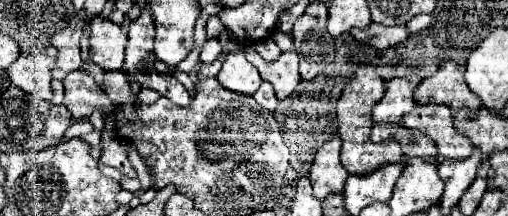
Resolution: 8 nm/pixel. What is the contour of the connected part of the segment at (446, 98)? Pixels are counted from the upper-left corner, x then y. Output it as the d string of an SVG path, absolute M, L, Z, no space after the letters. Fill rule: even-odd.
M446 61L438 67L438 71L426 77L416 93L416 103L420 105L448 105L454 109L470 109L470 115L476 115L480 109L478 97L466 87L464 73L458 63Z

